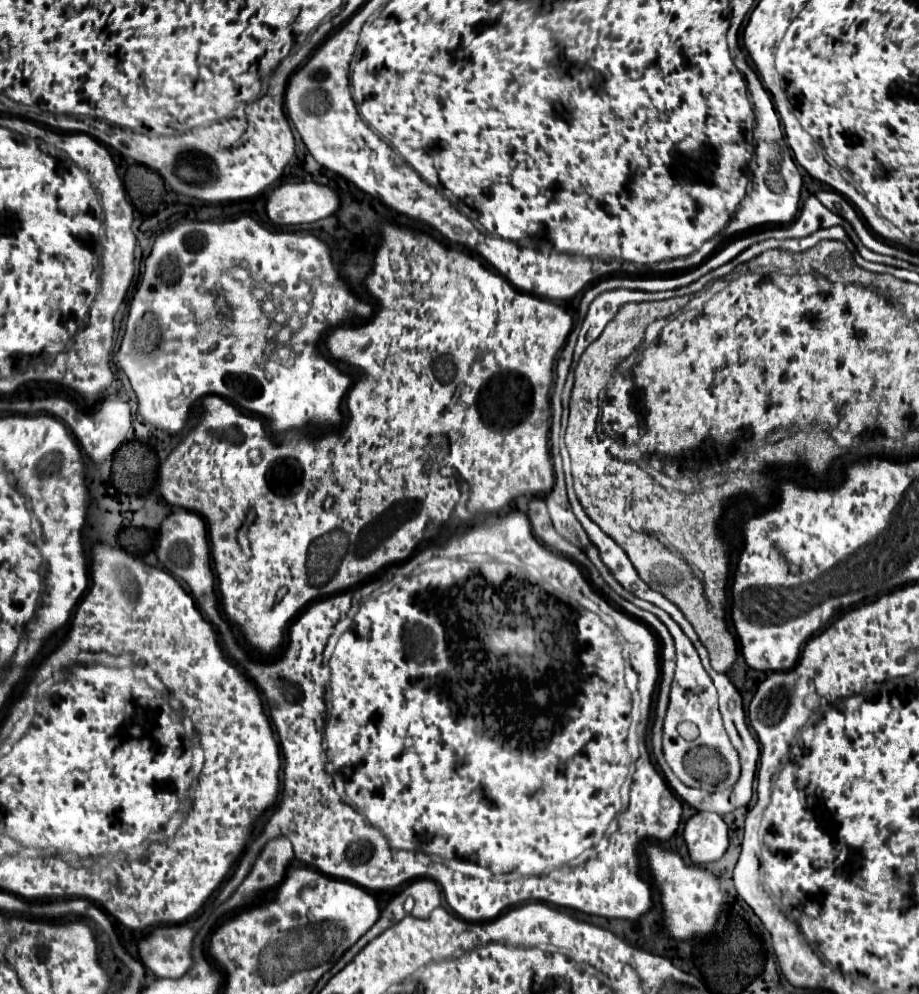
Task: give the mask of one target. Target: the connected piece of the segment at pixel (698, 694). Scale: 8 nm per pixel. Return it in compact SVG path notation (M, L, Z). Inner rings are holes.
M650 602L640 604L640 608L652 610L666 624L676 644L676 674L674 674L674 684L670 692L670 706L668 706L668 714L664 722L664 742L662 742L666 762L670 764L674 774L690 788L702 788L706 792L728 790L740 778L740 758L724 730L722 714L718 710L718 692L714 688L714 682L710 674L704 670L696 648L692 646L688 636L682 632L682 628L672 620L672 616ZM680 722L694 722L700 730L700 736L692 742L684 740L678 732Z

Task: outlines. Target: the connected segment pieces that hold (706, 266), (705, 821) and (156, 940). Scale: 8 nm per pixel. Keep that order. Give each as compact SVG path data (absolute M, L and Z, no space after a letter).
M712 260L710 262L704 262L700 264L698 268L688 270L678 274L678 276L650 276L650 278L632 278L632 276L626 276L626 278L606 278L606 280L600 280L598 284L590 286L582 300L586 300L586 304L590 304L600 292L604 290L612 290L612 288L630 288L630 290L674 290L674 288L680 288L680 286L686 286L690 282L694 282L696 278L700 278L702 274L710 272L714 266Z
M698 812L684 826L690 860L698 866L716 862L728 850L728 826L714 812Z
M192 922L156 928L138 944L144 966L160 978L182 978L194 966L192 940L198 930L200 924Z

